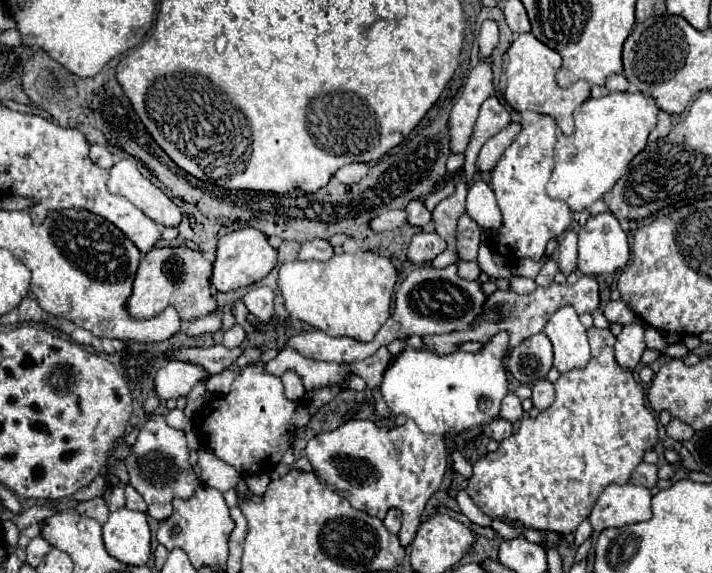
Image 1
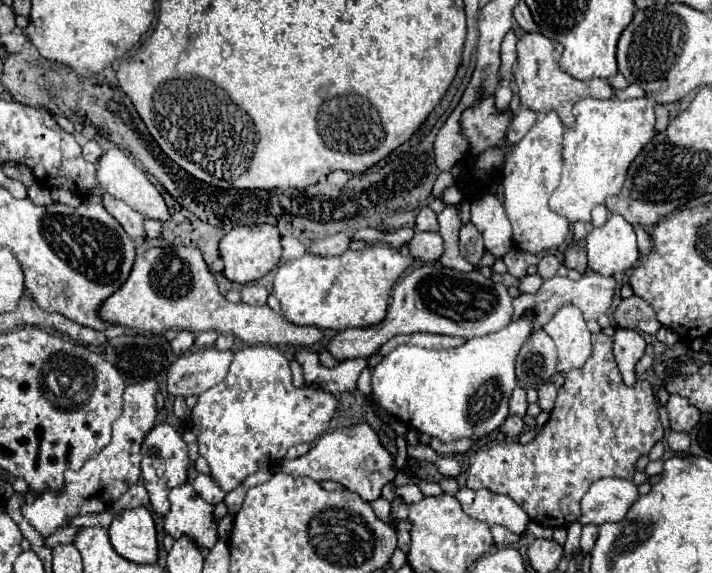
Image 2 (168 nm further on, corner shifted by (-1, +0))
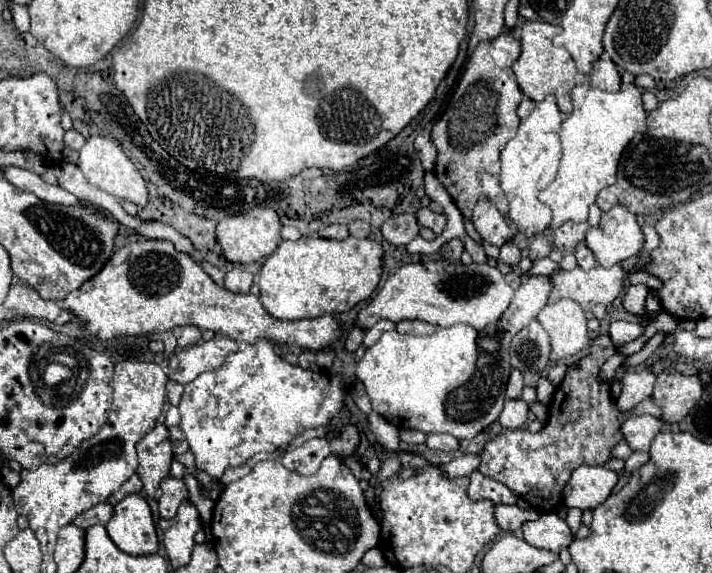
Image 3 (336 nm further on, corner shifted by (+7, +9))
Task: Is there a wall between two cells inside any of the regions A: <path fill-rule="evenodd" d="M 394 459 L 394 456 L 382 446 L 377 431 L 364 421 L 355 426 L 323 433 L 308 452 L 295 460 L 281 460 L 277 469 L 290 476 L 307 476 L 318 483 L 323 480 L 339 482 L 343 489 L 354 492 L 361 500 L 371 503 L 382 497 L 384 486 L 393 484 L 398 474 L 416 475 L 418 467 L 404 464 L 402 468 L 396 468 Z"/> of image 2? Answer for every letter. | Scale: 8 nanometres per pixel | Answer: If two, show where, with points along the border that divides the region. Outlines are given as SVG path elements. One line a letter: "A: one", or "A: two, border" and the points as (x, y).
A: one

